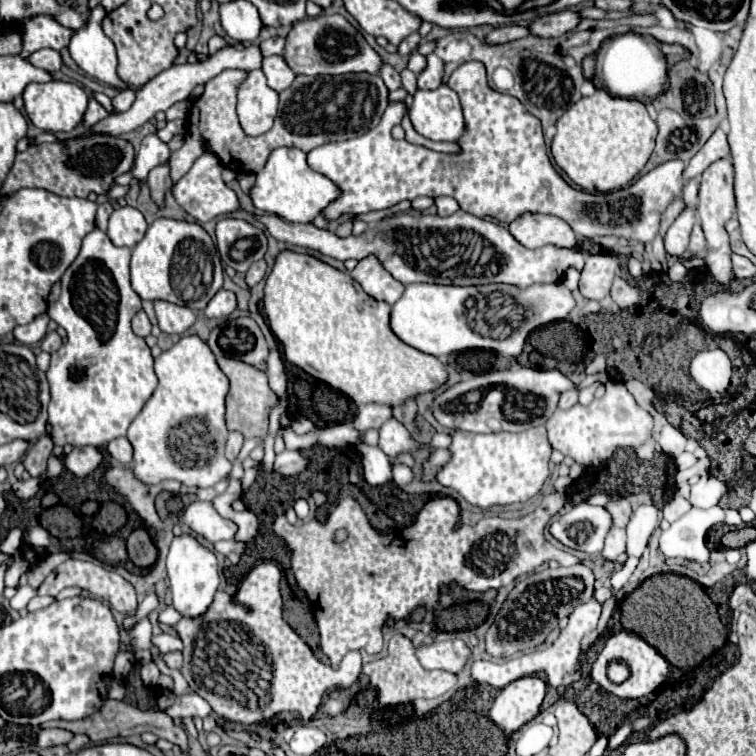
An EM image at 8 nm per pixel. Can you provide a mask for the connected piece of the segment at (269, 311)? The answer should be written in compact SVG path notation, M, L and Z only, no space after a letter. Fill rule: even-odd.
M282 251L266 277L264 313L268 325L284 349L286 361L304 369L308 375L328 383L330 387L348 395L356 405L380 403L402 405L416 395L436 391L448 379L446 365L428 353L422 353L400 341L390 329L390 305L372 299L364 289L346 273L322 263L316 257Z

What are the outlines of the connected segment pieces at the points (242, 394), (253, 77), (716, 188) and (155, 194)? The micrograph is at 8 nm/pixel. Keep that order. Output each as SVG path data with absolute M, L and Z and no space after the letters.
M220 357L218 365L230 379L230 391L226 395L226 427L230 431L240 431L246 439L248 437L264 439L268 431L270 407L274 407L278 401L276 393L268 387L266 373L254 369L252 365L246 365L244 361L234 361L232 357Z
M260 69L250 71L238 89L240 125L248 135L262 135L272 127L278 113L278 93L268 87Z
M720 159L712 163L704 173L702 173L702 183L700 183L700 195L698 195L698 217L708 241L708 255L706 255L706 267L716 279L718 285L726 287L734 279L732 273L732 261L730 261L730 243L728 243L728 233L724 229L726 221L734 217L736 213L736 201L734 201L734 167L730 159Z
M168 163L154 167L154 169L148 173L148 179L146 179L146 181L148 181L148 187L152 189L152 199L154 199L154 203L156 203L156 205L162 205L162 203L164 203L164 193L172 187Z

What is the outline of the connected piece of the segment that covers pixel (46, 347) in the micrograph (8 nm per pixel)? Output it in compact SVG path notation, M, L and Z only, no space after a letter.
M50 331L46 337L44 337L44 341L42 341L42 351L48 351L48 353L54 353L54 351L58 351L60 349L60 345L62 345L62 339L60 339L60 335L56 333L56 331Z

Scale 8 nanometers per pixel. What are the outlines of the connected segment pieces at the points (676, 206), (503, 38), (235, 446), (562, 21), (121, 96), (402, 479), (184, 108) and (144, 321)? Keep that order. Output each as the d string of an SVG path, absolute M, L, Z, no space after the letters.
M676 199L674 203L670 203L668 205L668 209L666 209L666 213L662 215L662 227L660 227L660 235L664 235L666 233L666 229L672 225L672 221L680 215L680 211L684 209L684 203L682 203L682 199Z
M506 25L506 27L496 27L492 29L484 43L488 45L502 45L502 43L510 43L510 41L516 41L516 39L522 39L528 35L528 29L522 27L522 25Z
M230 433L228 435L228 443L226 443L226 457L230 461L234 461L242 449L242 443L244 443L244 437L240 433Z
M562 11L562 13L538 17L536 21L528 23L528 29L530 29L530 35L552 39L576 29L578 23L580 23L580 15L576 11Z
M134 89L120 91L120 93L118 93L118 95L112 99L114 113L124 113L124 111L128 111L132 103L134 103Z
M394 465L394 467L392 467L392 473L394 473L394 483L396 483L398 487L402 487L402 485L410 483L410 481L412 481L412 477L414 477L412 469L410 469L410 467L406 467L406 465Z
M190 101L175 103L165 112L166 120L186 119L188 117L188 109L190 109Z
M140 311L140 313L134 315L134 319L132 319L132 331L134 331L138 337L150 335L150 321L148 321L148 317L146 317L144 311Z

